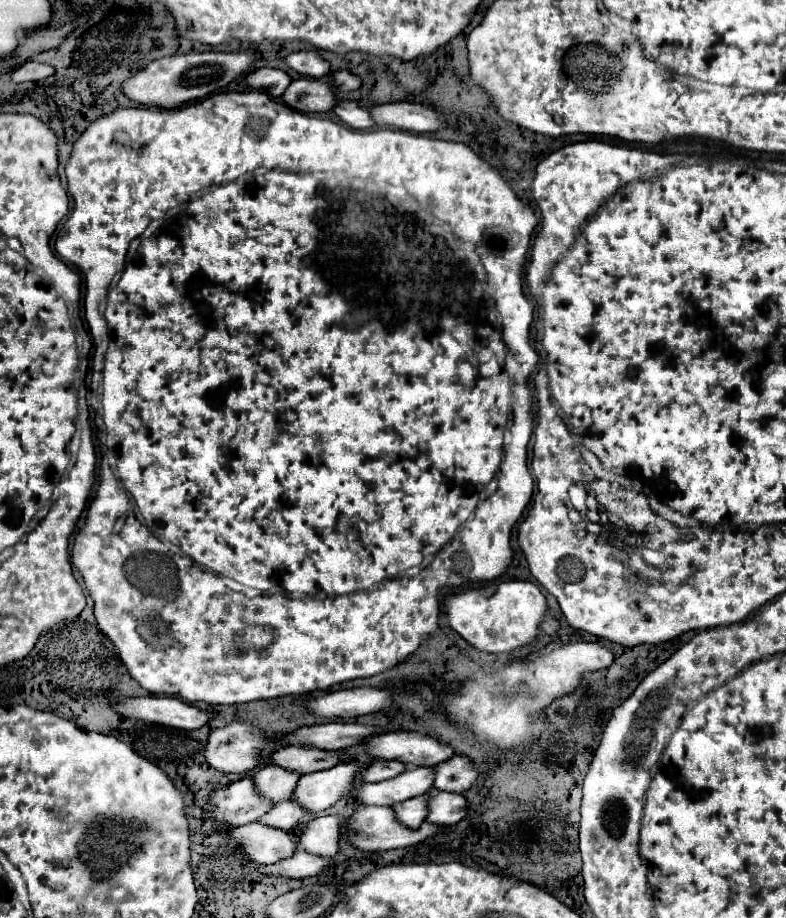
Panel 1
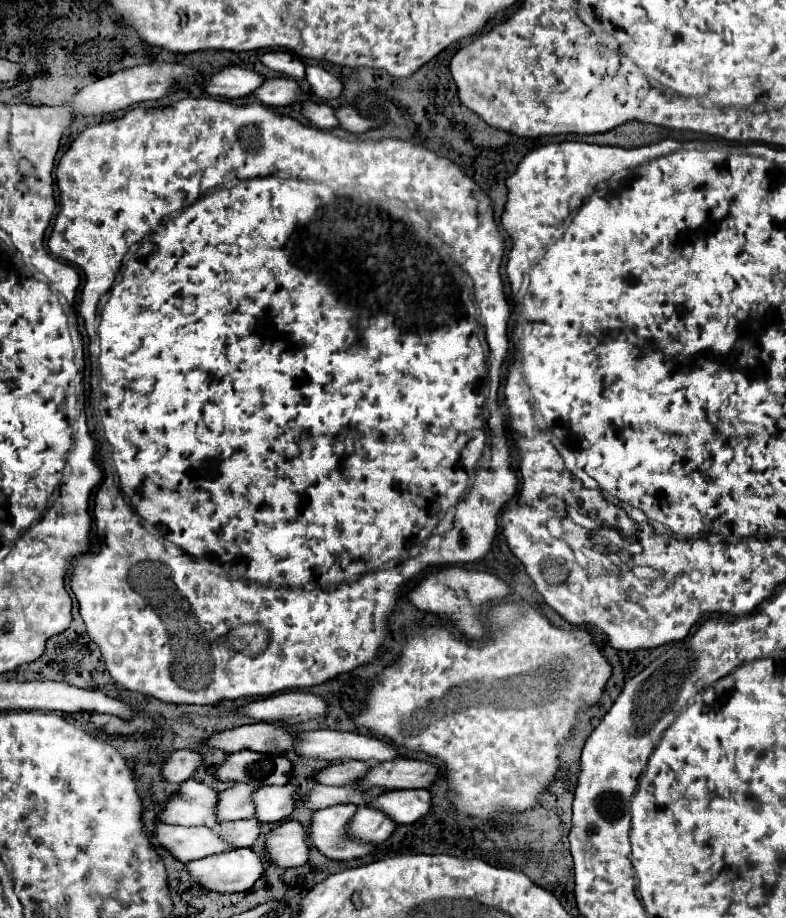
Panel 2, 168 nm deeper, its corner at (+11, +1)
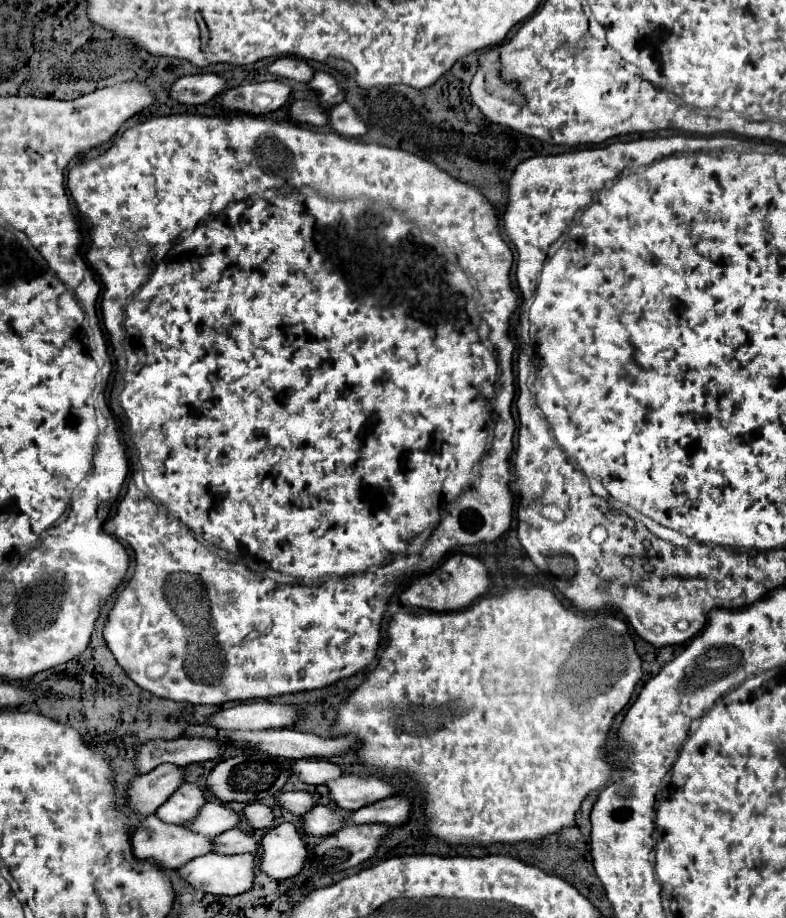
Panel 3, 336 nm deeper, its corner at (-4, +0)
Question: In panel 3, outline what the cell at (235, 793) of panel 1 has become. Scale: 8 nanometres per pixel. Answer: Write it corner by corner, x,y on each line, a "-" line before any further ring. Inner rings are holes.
184,782
168,798
168,802
164,802
156,810
156,816
168,824
186,824
198,814
198,810
202,808
204,802
206,802
206,792
196,784

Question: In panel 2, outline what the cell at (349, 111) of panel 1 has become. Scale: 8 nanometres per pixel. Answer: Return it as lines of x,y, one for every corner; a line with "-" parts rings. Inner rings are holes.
307,101
307,103
303,103
303,115
305,115
311,123
315,123
319,129
339,127
339,125
337,125
337,119
335,119
335,109
329,107
327,103

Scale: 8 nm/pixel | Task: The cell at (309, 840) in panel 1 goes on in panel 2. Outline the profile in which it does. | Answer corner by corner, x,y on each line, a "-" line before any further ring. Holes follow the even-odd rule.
285,821
267,835
267,851
279,867
299,867
309,859
307,831
299,821

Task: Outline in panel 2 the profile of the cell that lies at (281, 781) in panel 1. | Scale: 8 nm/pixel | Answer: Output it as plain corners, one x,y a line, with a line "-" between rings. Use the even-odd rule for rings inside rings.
235,783
233,787
219,793
217,817
221,821
235,821
235,819
249,819
255,815
253,807
253,791
257,787
249,787
249,783

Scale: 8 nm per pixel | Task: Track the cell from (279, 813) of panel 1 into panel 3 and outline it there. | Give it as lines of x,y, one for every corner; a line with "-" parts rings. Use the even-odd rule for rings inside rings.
240,828
226,830
224,834
220,834
212,840
214,852
222,854
222,856
234,856
234,854
244,854
244,852
254,854
256,846
258,846
256,840
250,834
242,832

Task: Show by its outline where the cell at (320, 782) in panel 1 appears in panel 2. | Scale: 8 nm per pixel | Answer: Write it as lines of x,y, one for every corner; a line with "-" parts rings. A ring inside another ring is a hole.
295,783
279,785
279,787
261,787
253,793
253,801
257,805
255,817
263,823
275,823
287,819
295,811
297,795

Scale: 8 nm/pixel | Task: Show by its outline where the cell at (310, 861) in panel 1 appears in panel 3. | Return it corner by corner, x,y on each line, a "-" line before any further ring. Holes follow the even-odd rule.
204,854
178,870
182,880
196,890
216,896
238,896
248,892
254,882
254,856

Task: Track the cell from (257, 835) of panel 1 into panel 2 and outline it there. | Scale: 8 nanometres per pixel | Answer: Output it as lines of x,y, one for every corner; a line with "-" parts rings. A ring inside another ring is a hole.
159,823
157,841
181,863
235,849
231,843
225,843
221,835
217,835
217,829
209,827
179,827

